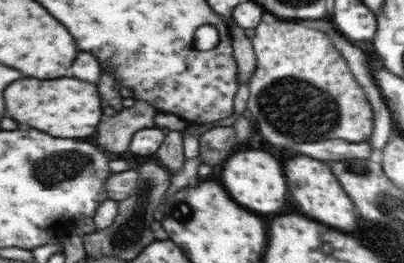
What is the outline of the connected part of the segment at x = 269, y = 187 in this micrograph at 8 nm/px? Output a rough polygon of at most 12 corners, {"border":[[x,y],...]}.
{"border":[[264,151],[228,157],[220,181],[238,205],[274,215],[286,183]]}

